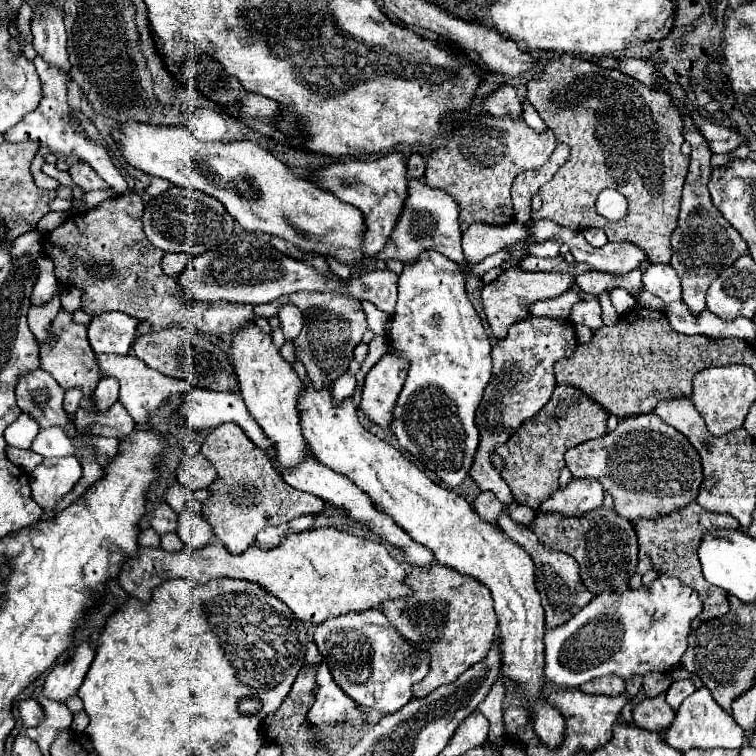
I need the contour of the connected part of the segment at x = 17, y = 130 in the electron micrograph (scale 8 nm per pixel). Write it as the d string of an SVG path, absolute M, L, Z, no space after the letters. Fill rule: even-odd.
M37 55L33 59L33 65L37 69L37 75L41 79L41 85L43 85L43 99L39 103L39 107L35 109L35 113L31 115L25 115L25 119L21 123L17 123L15 127L11 127L11 131L5 133L5 139L11 139L13 143L19 143L19 141L25 141L25 139L31 139L39 145L49 145L51 147L51 153L63 153L63 155L75 155L77 159L89 163L97 175L101 179L105 179L109 183L111 189L115 189L117 193L125 193L127 191L127 183L125 179L121 177L121 173L115 169L111 157L107 155L107 151L97 145L97 143L91 143L87 139L87 135L83 133L81 125L75 125L75 119L69 115L69 105L67 105L67 77L61 69L57 69L55 65L47 63L41 55Z

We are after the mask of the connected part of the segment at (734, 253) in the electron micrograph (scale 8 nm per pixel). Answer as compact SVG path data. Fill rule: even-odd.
M675 103L679 113L683 115L683 137L685 143L691 145L693 155L691 165L689 165L689 175L687 183L683 189L683 201L681 201L681 215L679 215L679 225L673 231L671 243L673 243L673 257L671 257L671 267L679 273L681 285L683 285L683 301L689 307L693 315L699 315L705 309L705 293L709 289L709 283L719 277L723 269L727 269L735 259L747 253L747 243L743 237L723 219L723 215L715 209L711 203L707 183L711 175L711 149L707 145L707 139L699 131L699 127L693 123L691 115L687 115L687 107L681 103Z

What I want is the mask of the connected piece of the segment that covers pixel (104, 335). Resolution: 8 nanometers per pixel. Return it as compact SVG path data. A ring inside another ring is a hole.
M103 313L93 317L89 325L89 343L95 353L127 355L135 339L137 319L123 313Z

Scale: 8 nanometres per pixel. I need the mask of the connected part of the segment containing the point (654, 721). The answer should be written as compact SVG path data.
M659 693L657 697L645 697L633 707L633 723L645 731L657 731L661 733L663 727L671 725L671 719L675 717L673 709L665 703L665 693Z

